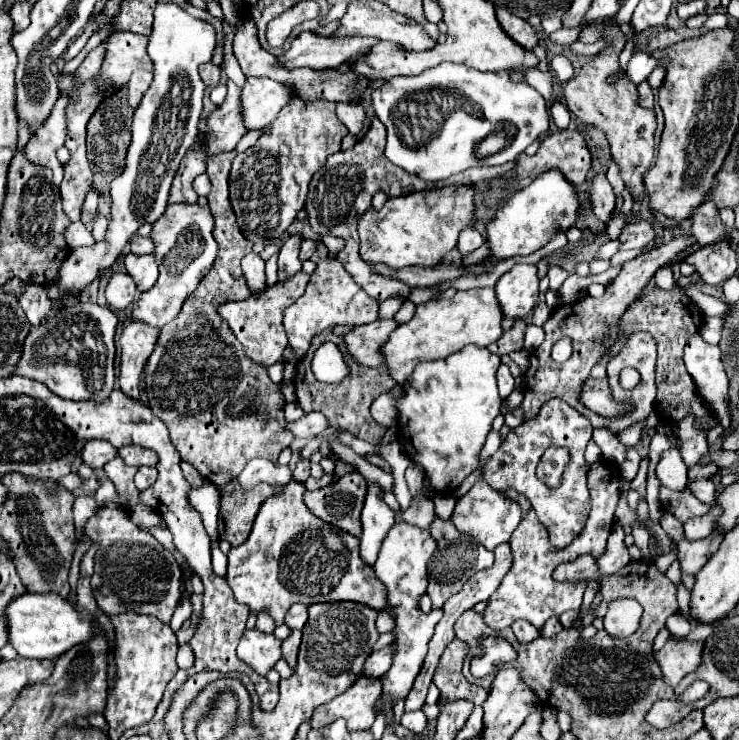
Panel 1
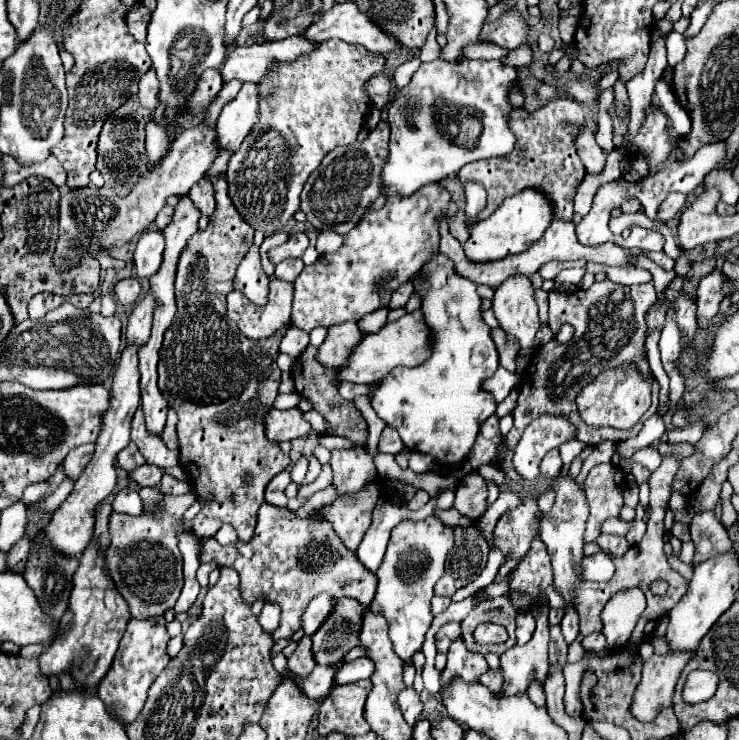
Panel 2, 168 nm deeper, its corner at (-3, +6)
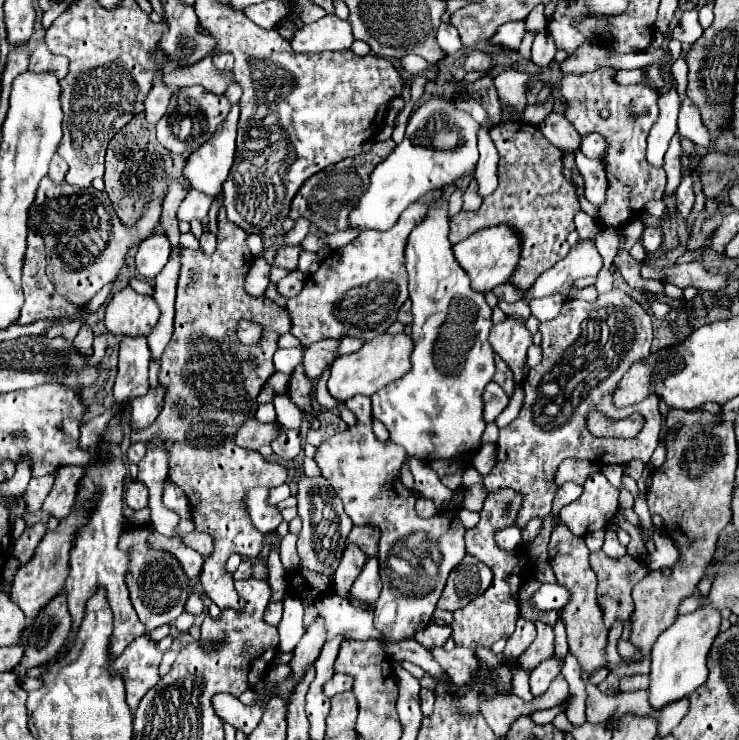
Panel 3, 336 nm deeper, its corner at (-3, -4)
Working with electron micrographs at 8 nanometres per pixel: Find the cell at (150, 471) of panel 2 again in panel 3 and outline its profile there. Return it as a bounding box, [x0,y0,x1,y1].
[126,481,148,511]

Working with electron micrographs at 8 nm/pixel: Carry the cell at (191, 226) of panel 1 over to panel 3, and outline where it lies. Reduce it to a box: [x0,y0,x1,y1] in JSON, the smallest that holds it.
[114,337,150,405]

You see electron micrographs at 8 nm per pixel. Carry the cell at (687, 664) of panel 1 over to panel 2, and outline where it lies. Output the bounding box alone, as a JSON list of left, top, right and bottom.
[632,653,694,721]

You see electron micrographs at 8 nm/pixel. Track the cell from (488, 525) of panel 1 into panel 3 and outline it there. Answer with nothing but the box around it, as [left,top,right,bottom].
[464,483,488,511]

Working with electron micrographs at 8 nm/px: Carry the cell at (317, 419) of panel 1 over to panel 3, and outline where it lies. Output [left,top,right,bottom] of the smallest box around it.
[236,419,280,451]

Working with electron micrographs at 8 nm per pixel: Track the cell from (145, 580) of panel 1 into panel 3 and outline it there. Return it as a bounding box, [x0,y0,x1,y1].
[120,525,188,629]

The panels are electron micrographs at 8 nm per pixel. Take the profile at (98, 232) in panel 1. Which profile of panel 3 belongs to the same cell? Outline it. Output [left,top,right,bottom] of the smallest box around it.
[73,325,94,356]

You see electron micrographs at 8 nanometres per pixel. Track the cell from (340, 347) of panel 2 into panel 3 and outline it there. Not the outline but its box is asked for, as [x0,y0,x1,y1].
[302,339,338,379]

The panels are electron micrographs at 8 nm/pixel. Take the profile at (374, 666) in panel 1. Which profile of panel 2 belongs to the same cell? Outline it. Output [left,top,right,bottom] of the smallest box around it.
[336,657,372,683]

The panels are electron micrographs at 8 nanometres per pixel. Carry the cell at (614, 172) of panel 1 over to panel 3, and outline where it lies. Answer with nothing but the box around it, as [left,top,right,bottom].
[672,9,704,45]

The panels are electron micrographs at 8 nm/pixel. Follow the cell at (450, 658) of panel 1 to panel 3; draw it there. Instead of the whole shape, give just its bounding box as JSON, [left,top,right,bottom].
[416,621,452,647]

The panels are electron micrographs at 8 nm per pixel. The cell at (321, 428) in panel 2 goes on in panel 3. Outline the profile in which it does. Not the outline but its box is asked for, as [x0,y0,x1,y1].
[274,395,302,427]

